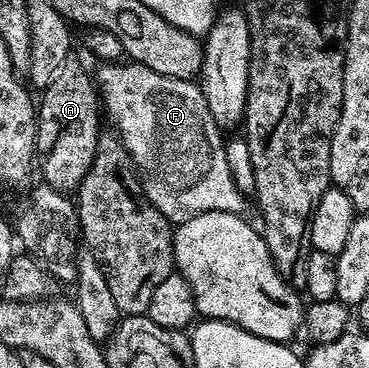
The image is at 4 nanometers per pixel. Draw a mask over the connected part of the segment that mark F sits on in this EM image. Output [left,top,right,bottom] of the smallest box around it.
[98,62,245,226]

